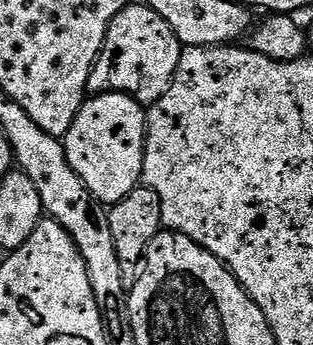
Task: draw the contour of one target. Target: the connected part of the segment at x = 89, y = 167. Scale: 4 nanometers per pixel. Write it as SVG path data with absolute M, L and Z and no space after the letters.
M128 94L88 97L77 112L67 137L62 139L69 164L99 204L125 200L140 185L147 139L147 110Z

